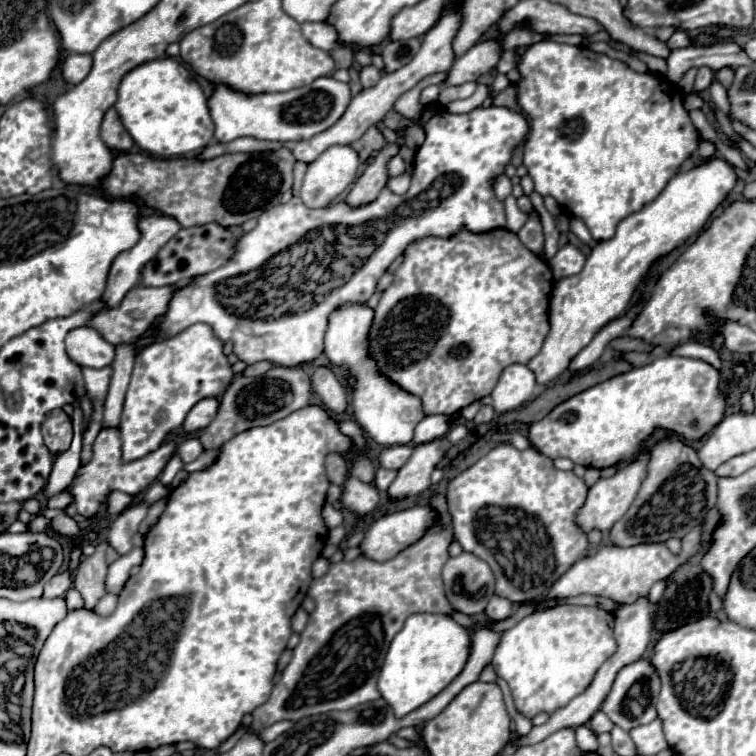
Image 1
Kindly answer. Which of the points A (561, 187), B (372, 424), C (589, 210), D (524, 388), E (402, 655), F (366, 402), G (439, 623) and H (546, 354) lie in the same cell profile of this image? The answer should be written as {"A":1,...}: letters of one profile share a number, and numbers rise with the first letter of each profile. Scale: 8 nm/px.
{"A":1,"B":2,"C":1,"D":3,"E":4,"F":2,"G":4,"H":5}

